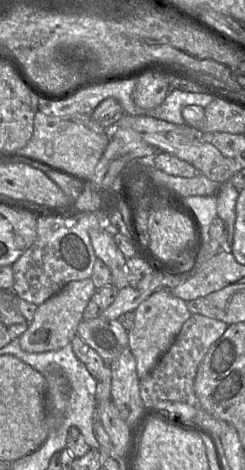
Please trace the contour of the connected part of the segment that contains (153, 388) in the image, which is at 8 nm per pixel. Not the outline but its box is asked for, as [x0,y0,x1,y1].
[140,314,229,437]

